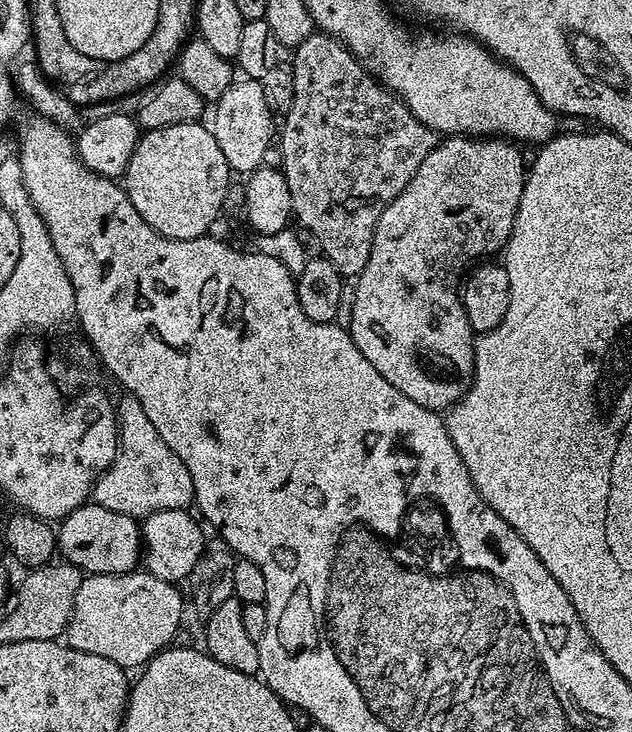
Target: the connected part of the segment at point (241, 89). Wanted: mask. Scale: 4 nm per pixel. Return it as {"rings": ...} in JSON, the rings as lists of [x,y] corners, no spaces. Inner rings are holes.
{"rings":[[[240,78],[228,87],[226,94],[222,94],[220,100],[215,101],[216,113],[213,114],[212,121],[210,121],[212,136],[218,142],[219,148],[222,149],[222,154],[233,173],[244,172],[243,174],[251,174],[255,172],[257,168],[265,163],[264,155],[267,154],[268,147],[271,144],[273,147],[272,108],[268,105],[268,96],[264,93],[264,87],[265,85],[261,81]]]}

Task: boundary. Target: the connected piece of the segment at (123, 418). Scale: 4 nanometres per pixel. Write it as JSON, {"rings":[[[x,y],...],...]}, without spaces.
{"rings":[[[125,395],[123,399],[124,401],[118,404],[116,457],[111,466],[97,478],[96,485],[92,488],[91,499],[98,506],[106,506],[106,510],[118,510],[118,514],[137,518],[149,516],[151,512],[158,510],[187,509],[194,500],[194,482],[190,470],[186,470],[182,458],[178,458],[178,454],[174,454],[174,450],[170,450],[170,446],[162,442],[162,434],[154,430],[154,425],[150,423],[150,418],[146,418],[140,403],[130,395]]]}

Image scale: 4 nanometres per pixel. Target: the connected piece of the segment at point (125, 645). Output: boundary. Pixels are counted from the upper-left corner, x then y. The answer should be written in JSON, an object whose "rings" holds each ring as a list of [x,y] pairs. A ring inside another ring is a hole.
{"rings":[[[147,570],[85,575],[74,598],[66,643],[86,654],[102,654],[119,668],[139,669],[175,641],[184,608],[186,612],[185,593],[176,588],[173,581],[152,576]]]}

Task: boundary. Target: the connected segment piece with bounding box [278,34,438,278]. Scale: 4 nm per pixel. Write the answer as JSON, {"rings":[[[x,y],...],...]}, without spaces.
{"rings":[[[314,34],[310,38],[306,38],[306,42],[302,42],[291,53],[292,56],[292,105],[288,108],[288,117],[284,120],[284,129],[278,132],[278,148],[280,144],[280,156],[284,159],[282,171],[285,176],[286,184],[290,190],[290,202],[292,203],[291,215],[297,220],[300,219],[299,227],[305,233],[309,232],[314,239],[320,243],[319,251],[324,259],[330,261],[334,266],[334,270],[338,270],[340,275],[345,278],[355,278],[366,266],[366,258],[370,258],[370,246],[374,238],[374,230],[378,226],[378,218],[382,214],[382,210],[386,210],[386,206],[390,202],[394,202],[394,198],[398,198],[398,194],[402,194],[402,190],[406,190],[406,186],[410,182],[410,178],[414,178],[414,174],[418,170],[418,166],[422,166],[422,158],[426,158],[426,154],[430,154],[430,150],[436,147],[438,143],[437,133],[431,132],[425,124],[418,122],[418,118],[414,118],[412,111],[400,101],[396,93],[385,88],[361,61],[352,55],[352,51],[340,40],[335,40],[332,36],[323,34]]]}

